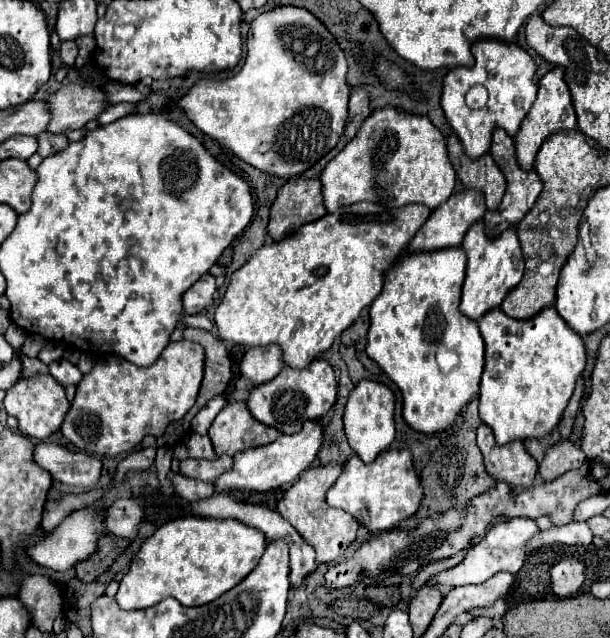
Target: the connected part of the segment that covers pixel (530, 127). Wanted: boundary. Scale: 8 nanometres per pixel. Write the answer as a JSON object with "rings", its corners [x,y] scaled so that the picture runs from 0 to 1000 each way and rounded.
{"rings":[[[910,107],[887,122],[880,157],[874,160],[867,179],[861,182],[861,188],[854,194],[851,210],[844,213],[848,254],[851,254],[854,266],[864,266],[864,270],[874,266],[877,245],[880,245],[893,216],[900,216],[903,210],[923,207],[923,204],[939,204],[939,201],[946,201],[946,182],[943,182],[943,169],[939,169],[939,160],[936,160],[936,147],[933,147],[933,138],[923,125],[923,110]]]}

